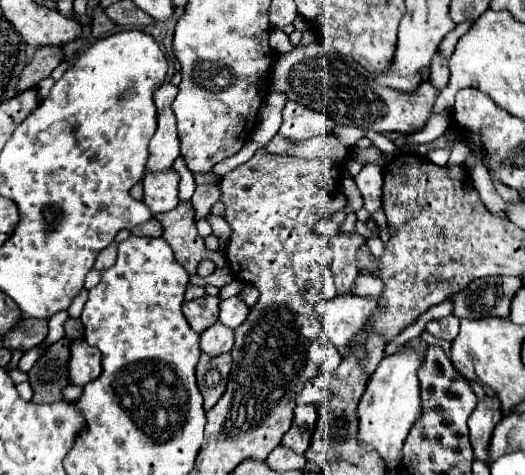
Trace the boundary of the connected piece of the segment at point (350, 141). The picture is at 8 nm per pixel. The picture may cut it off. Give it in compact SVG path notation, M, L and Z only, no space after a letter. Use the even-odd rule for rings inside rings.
M337 126L337 128L333 128L333 136L345 146L345 148L353 148L355 146L355 142L359 140L359 138L363 138L365 136L365 130L359 130L359 128L343 128L343 126Z

